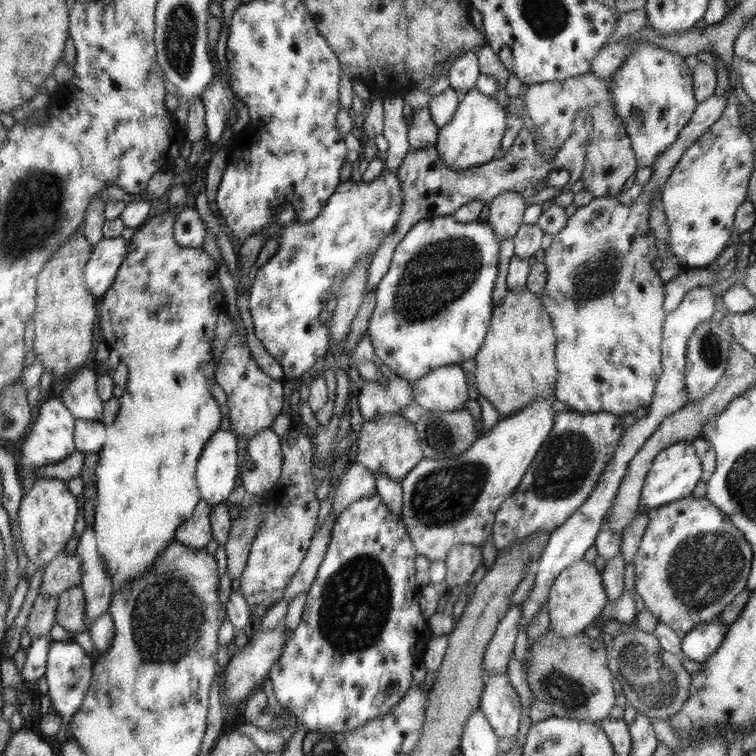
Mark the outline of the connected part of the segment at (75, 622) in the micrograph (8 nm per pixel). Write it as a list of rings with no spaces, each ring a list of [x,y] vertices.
[[[78,585],[57,596],[56,622],[68,632],[79,633],[85,628],[85,591]]]

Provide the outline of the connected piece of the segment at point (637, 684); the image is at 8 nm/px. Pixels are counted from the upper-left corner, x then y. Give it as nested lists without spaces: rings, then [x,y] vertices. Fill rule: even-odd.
[[[636,625],[613,637],[609,654],[615,674],[622,681],[626,700],[651,718],[669,720],[678,714],[688,698],[691,681],[691,674],[682,666],[682,657],[663,651],[654,633],[644,632]]]

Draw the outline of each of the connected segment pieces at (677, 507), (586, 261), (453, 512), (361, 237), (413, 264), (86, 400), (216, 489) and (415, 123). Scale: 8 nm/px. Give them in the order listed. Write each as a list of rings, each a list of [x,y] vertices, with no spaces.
[[[686,497],[674,501],[670,504],[658,508],[648,508],[648,526],[643,534],[642,542],[638,546],[638,552],[633,559],[634,574],[635,574],[635,589],[642,597],[642,602],[645,604],[646,610],[650,610],[659,622],[667,624],[674,632],[683,637],[689,634],[699,624],[704,624],[718,618],[722,611],[729,606],[730,603],[740,595],[742,591],[748,588],[748,578],[752,573],[753,550],[752,546],[746,541],[745,535],[737,528],[726,515],[713,503],[705,497]]]
[[[725,93],[720,97],[712,95],[708,100],[704,100],[697,106],[697,110],[694,111],[693,118],[689,120],[689,123],[683,128],[680,136],[673,142],[667,149],[657,156],[655,163],[649,167],[652,170],[652,174],[648,182],[643,186],[640,196],[634,199],[628,206],[622,205],[621,202],[615,197],[594,197],[586,206],[578,207],[576,212],[569,217],[567,226],[558,234],[553,235],[552,243],[550,247],[545,250],[544,265],[546,265],[546,271],[548,271],[548,280],[546,280],[545,291],[540,295],[542,299],[542,305],[546,309],[546,313],[550,315],[552,325],[554,326],[554,337],[556,337],[555,348],[555,365],[558,371],[558,376],[555,384],[555,396],[558,401],[564,403],[566,408],[578,413],[602,413],[610,412],[615,416],[622,417],[626,414],[632,414],[638,408],[647,408],[652,403],[654,393],[657,388],[657,383],[661,378],[664,371],[664,343],[662,342],[662,324],[664,318],[666,318],[666,312],[662,310],[662,300],[664,300],[664,282],[660,280],[658,271],[654,270],[652,263],[656,260],[658,255],[658,247],[656,246],[656,238],[651,232],[649,225],[649,214],[651,209],[651,202],[653,201],[653,194],[659,192],[661,194],[661,188],[665,186],[665,182],[669,180],[669,176],[673,174],[675,167],[680,162],[681,158],[686,152],[687,148],[690,148],[696,140],[700,139],[714,123],[717,122],[720,115],[725,111],[726,105],[728,105],[728,94]]]
[[[538,400],[510,417],[502,418],[490,430],[479,436],[467,452],[443,459],[425,458],[400,481],[403,490],[401,516],[414,542],[414,548],[431,562],[445,561],[452,548],[458,545],[484,547],[502,503],[513,495],[533,464],[538,451],[553,430],[557,413],[552,409],[553,401]]]
[[[385,166],[383,173],[370,183],[362,180],[342,181],[341,186],[330,196],[330,204],[325,206],[321,214],[308,224],[300,223],[291,204],[286,202],[279,208],[275,222],[281,226],[277,237],[280,246],[275,255],[256,272],[254,282],[250,283],[248,308],[252,315],[256,338],[260,340],[264,349],[281,364],[286,381],[296,381],[305,376],[306,372],[316,366],[318,358],[322,358],[328,352],[329,325],[324,326],[318,318],[326,306],[324,300],[328,298],[328,290],[332,286],[334,276],[346,280],[348,274],[352,274],[354,267],[360,262],[371,264],[371,256],[384,242],[385,236],[393,231],[401,215],[402,207],[401,181],[397,179],[396,172],[392,172]]]
[[[452,214],[421,220],[402,238],[385,279],[376,288],[376,308],[367,333],[380,360],[398,376],[417,381],[440,366],[470,360],[485,345],[492,315],[492,290],[500,276],[497,233],[484,222],[462,223]]]
[[[83,368],[66,385],[60,394],[60,401],[64,402],[77,420],[102,421],[104,416],[104,402],[96,392],[96,370]]]
[[[220,430],[214,433],[214,440],[210,440],[210,448],[202,452],[202,464],[198,467],[198,490],[201,492],[201,500],[205,500],[211,507],[218,502],[224,502],[230,492],[236,488],[238,478],[238,438],[229,430]]]
[[[427,105],[415,111],[409,121],[409,150],[435,146],[439,127],[436,119],[432,116],[432,105]]]

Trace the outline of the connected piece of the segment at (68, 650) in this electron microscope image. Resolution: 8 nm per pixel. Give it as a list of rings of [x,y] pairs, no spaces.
[[[73,640],[54,641],[48,646],[45,677],[48,683],[48,694],[51,706],[56,709],[64,722],[71,720],[81,708],[82,699],[93,678],[93,664],[91,654],[88,655],[78,643]]]

